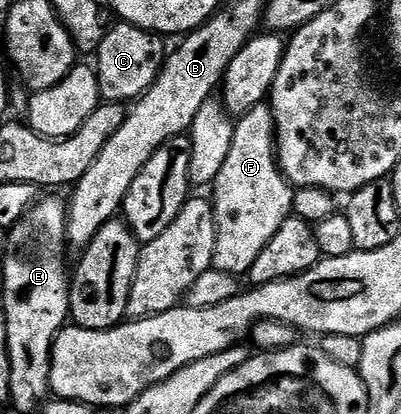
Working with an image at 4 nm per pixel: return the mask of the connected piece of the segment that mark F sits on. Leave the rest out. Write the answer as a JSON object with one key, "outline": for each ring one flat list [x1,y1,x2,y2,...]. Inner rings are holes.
{"outline":[[267,103,259,104,236,120,234,142,230,146,230,154,226,154,226,163,218,174,216,183,211,185,210,199,214,218,216,219,216,245,212,267,228,274,243,277,254,266,258,254,274,234,278,234,278,226,286,222,292,212,293,185,288,183,280,170,276,151,276,123,272,117,272,109]]}

